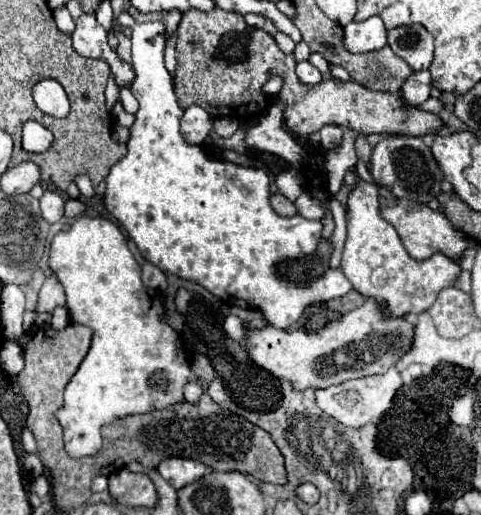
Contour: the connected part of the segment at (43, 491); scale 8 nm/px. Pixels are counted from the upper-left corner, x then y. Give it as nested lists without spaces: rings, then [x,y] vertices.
[[[40,475],[40,477],[36,477],[34,479],[34,483],[32,483],[32,491],[42,499],[42,497],[46,497],[48,493],[50,493],[50,481],[48,481],[48,477],[46,475]]]

